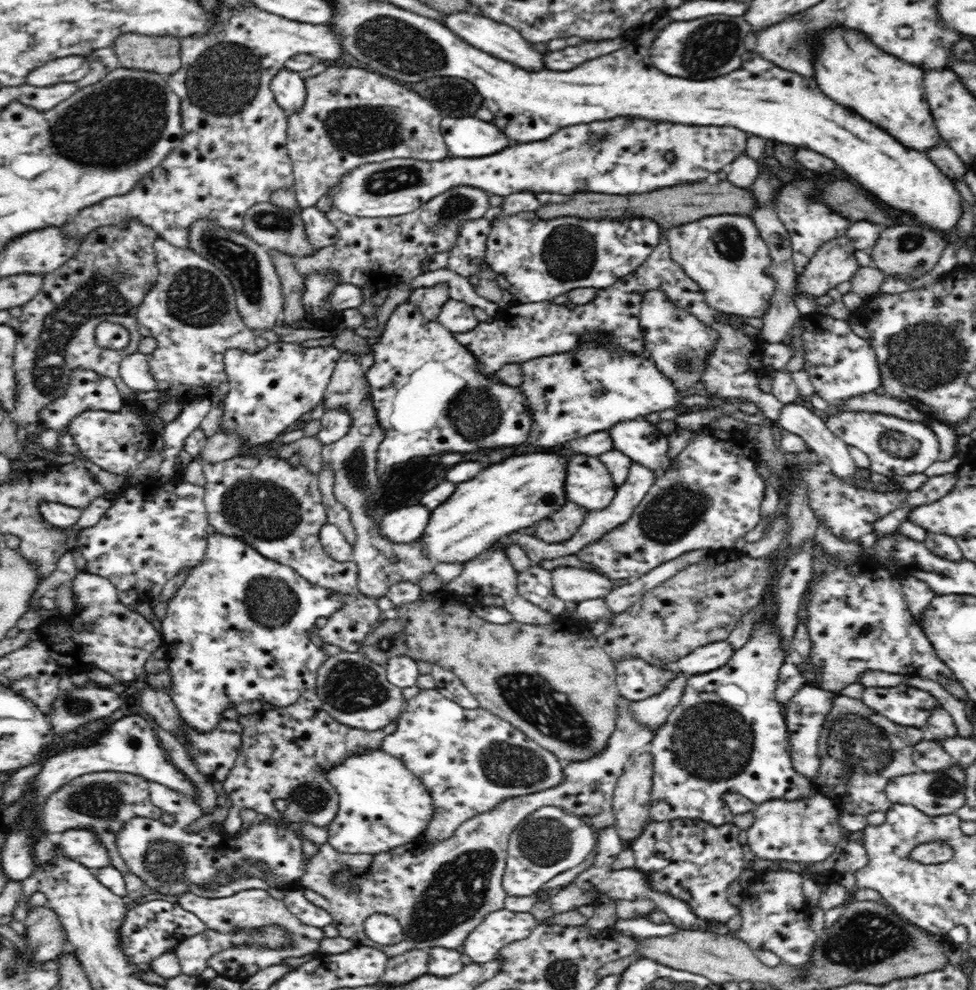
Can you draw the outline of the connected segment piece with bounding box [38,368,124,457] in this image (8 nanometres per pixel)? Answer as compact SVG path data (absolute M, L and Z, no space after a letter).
M72 368L70 376L68 376L68 384L66 384L66 392L62 396L58 396L57 400L51 402L39 411L39 428L54 430L58 434L57 444L60 450L66 455L78 454L78 443L72 439L70 435L70 424L79 413L86 410L104 411L104 412L120 412L124 405L123 400L114 385L111 378L102 376L92 370L85 368Z

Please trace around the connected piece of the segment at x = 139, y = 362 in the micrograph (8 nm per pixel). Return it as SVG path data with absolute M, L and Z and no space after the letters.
M139 351L122 359L119 376L132 390L140 392L157 390L157 380L154 380L150 372L149 357Z

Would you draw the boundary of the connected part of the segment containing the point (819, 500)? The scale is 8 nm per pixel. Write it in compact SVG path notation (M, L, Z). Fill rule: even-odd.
M814 466L812 470L804 472L802 479L808 483L808 498L810 508L817 518L825 520L830 528L838 534L838 537L850 541L858 540L860 536L871 535L872 524L881 516L890 514L904 505L918 508L935 503L945 497L957 484L957 477L953 472L941 476L930 477L928 482L916 490L906 491L897 488L894 491L881 492L875 489L864 489L847 486L841 482L832 472L820 472L820 466Z

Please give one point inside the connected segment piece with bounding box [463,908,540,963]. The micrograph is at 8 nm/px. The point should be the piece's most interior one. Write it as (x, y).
(499, 929)

